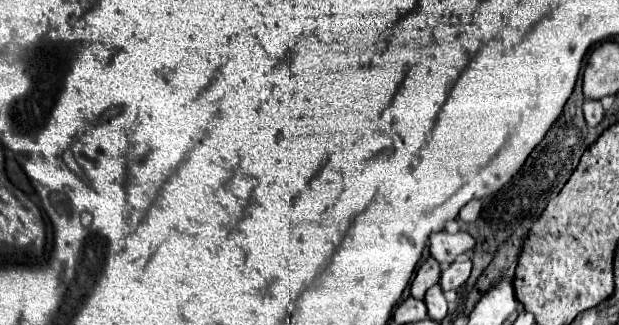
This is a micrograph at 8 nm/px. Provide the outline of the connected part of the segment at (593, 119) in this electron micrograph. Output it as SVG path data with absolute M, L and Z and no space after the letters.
M585 100L583 102L583 114L589 126L597 126L603 120L603 106L599 100Z

